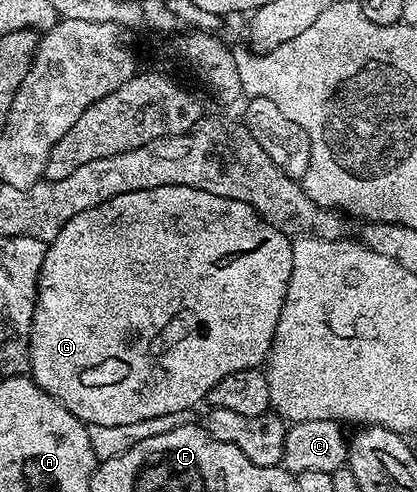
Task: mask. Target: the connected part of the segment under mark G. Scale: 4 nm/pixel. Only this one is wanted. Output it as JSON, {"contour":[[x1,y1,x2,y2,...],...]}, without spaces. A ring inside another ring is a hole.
{"contour":[[178,185,122,193,102,201,102,205,94,205,94,209,78,213,78,217,70,217,62,225,59,239,47,244,42,261,30,337,30,378,86,425,134,425,134,421,150,421,150,417,191,412,191,407,207,400,210,389,222,377,230,377,230,373,242,369,259,368,267,360,288,292,292,245,289,236,274,229,250,205,230,197,218,197,218,193]]}

